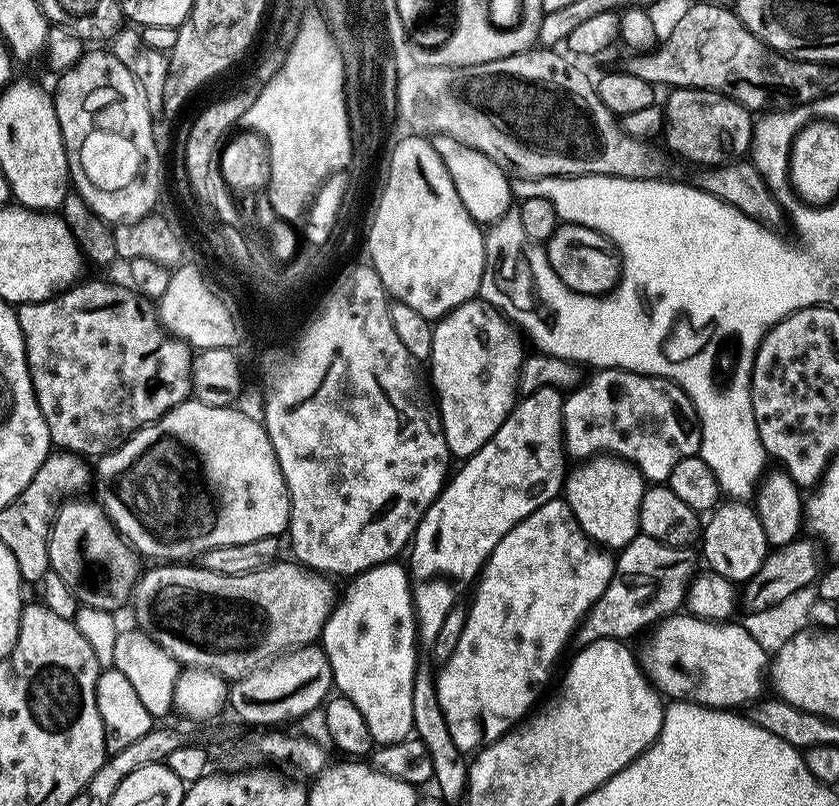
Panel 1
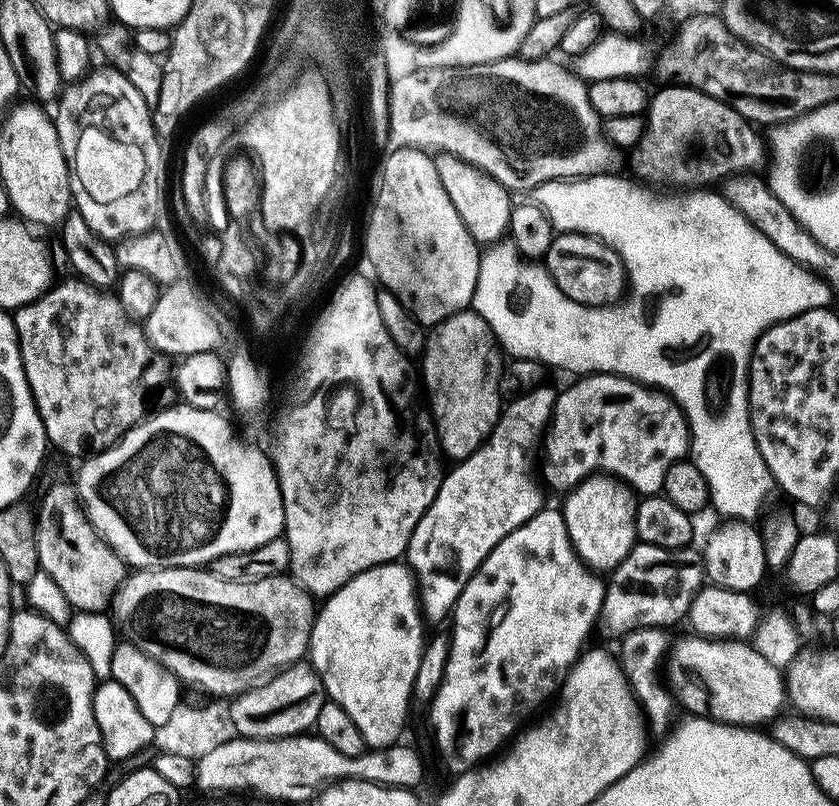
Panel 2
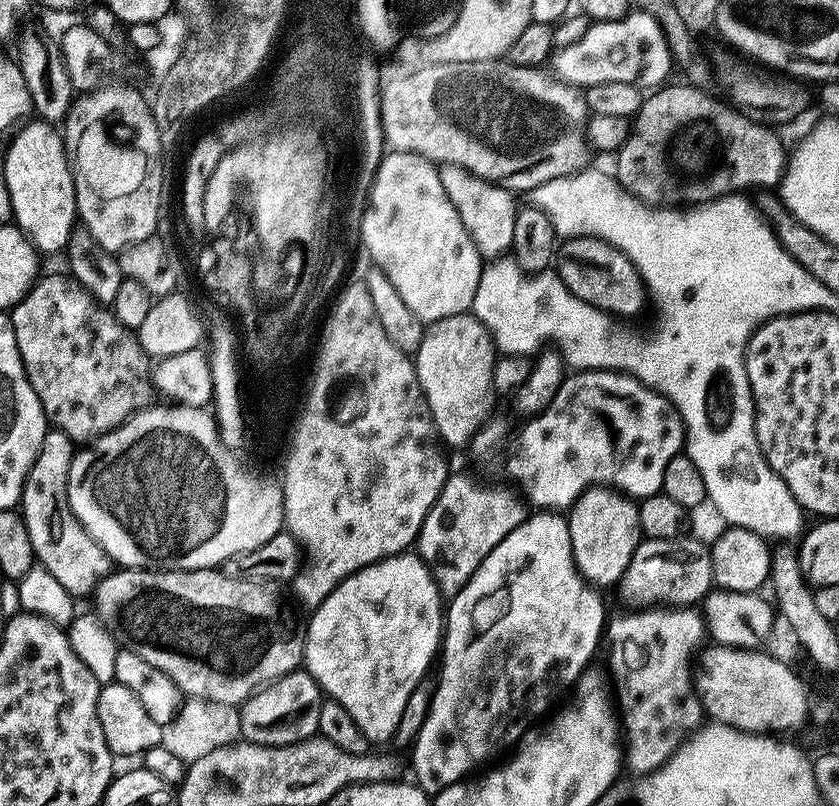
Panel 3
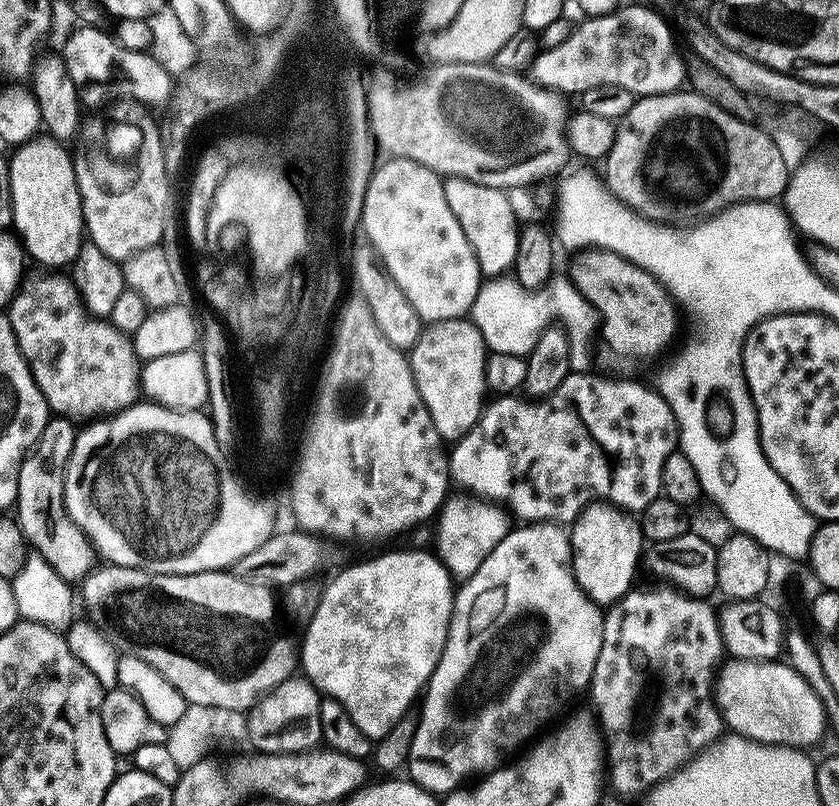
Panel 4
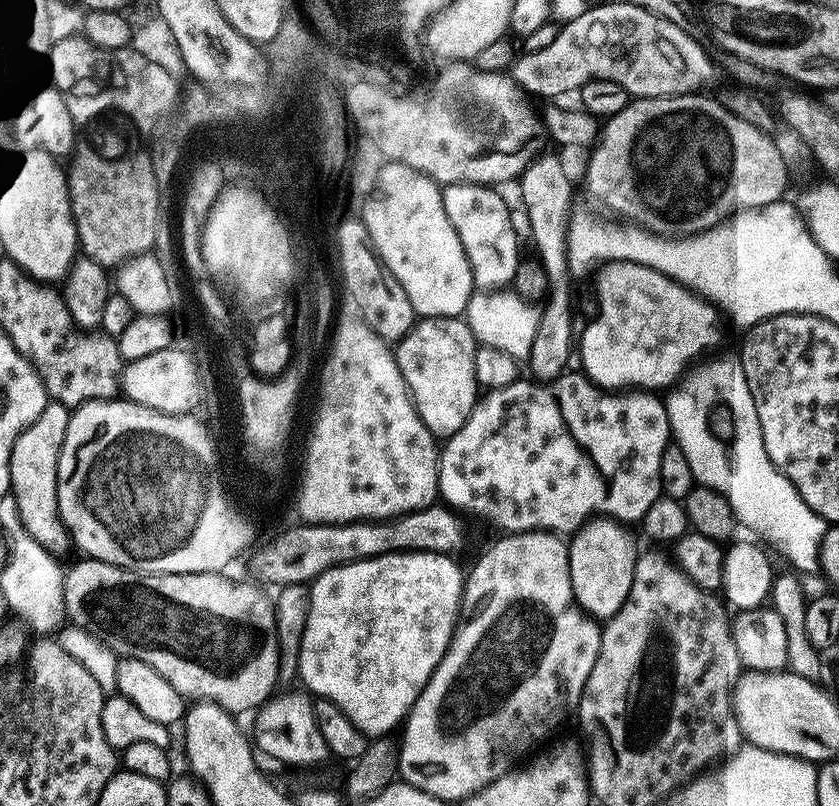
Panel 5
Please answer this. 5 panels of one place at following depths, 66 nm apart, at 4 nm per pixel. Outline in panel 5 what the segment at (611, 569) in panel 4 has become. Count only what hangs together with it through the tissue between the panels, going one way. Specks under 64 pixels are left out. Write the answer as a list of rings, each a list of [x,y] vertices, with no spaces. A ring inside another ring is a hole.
[[[598,518],[585,524],[568,544],[572,594],[581,609],[600,622],[607,622],[623,606],[634,582],[638,547],[627,531],[631,532],[623,523]]]

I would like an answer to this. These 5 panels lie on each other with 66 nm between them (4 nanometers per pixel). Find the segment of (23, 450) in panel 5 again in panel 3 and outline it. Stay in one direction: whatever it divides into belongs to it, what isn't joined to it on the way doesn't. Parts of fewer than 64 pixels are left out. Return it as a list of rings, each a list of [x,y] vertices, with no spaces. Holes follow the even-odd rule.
[[[49,430],[38,450],[36,460],[24,479],[24,493],[19,507],[28,537],[32,543],[33,557],[39,567],[54,576],[73,598],[93,591],[110,571],[107,554],[94,542],[94,538],[81,526],[79,518],[68,505],[68,471],[72,465],[74,442],[59,430]]]

